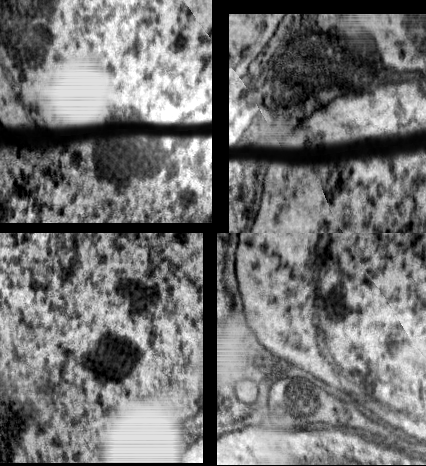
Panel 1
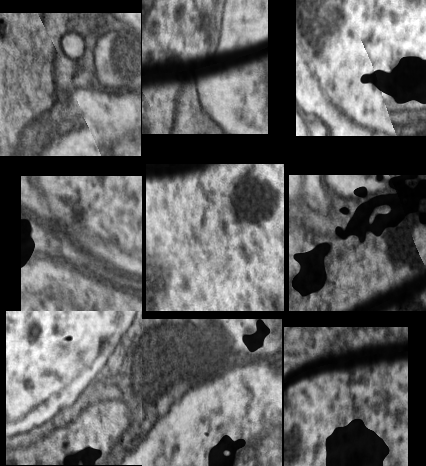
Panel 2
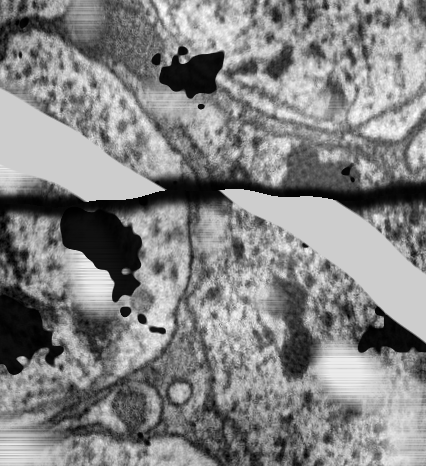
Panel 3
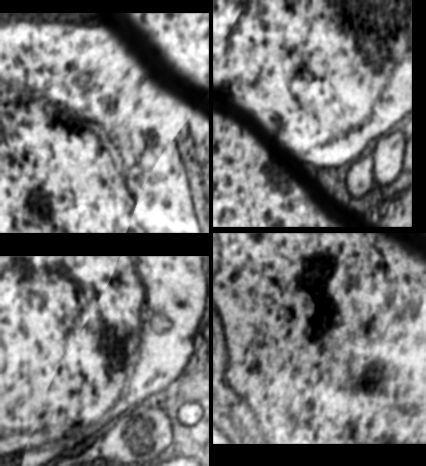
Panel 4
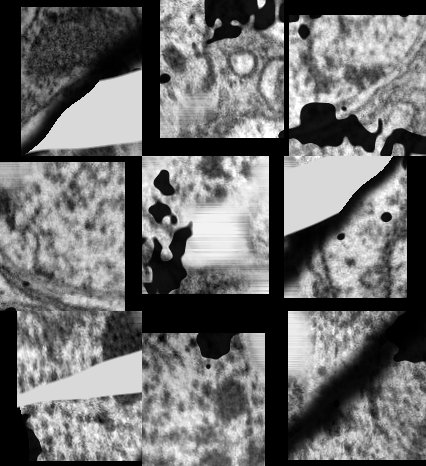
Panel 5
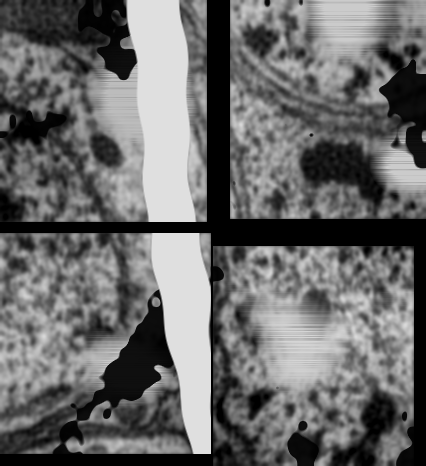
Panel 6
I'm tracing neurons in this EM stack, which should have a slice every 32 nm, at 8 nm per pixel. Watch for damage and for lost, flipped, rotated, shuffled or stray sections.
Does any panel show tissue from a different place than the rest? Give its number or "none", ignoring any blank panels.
none

